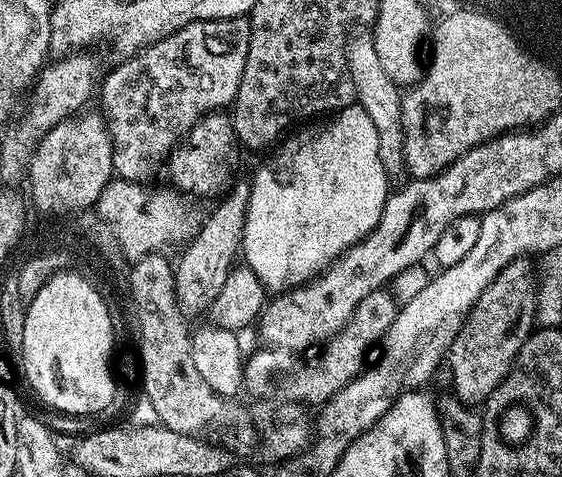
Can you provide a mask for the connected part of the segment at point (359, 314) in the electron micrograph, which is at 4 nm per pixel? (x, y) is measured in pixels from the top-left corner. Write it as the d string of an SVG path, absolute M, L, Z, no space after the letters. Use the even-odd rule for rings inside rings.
M387 289L370 292L370 296L362 299L356 307L356 315L348 321L347 328L323 347L324 358L317 362L303 362L300 359L303 357L288 352L249 353L243 363L243 389L249 390L256 400L302 402L312 408L323 406L365 369L364 353L372 345L375 347L383 343L385 334L394 324L397 311L397 299Z

